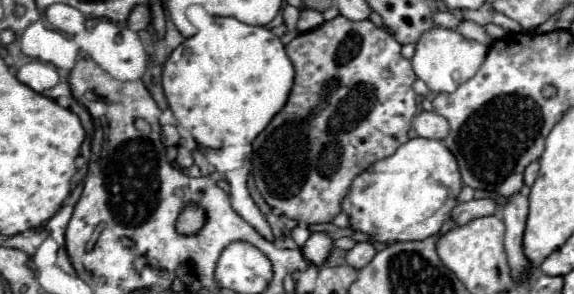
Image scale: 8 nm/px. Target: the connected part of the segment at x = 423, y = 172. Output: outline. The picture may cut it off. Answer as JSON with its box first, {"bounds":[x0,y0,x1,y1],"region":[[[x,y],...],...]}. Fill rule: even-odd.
{"bounds":[341,138,461,242],"region":[[[411,138],[395,154],[373,162],[353,180],[343,198],[341,212],[349,216],[349,226],[355,232],[369,234],[375,242],[425,240],[437,234],[449,220],[459,192],[461,174],[447,146],[441,140]]]}

